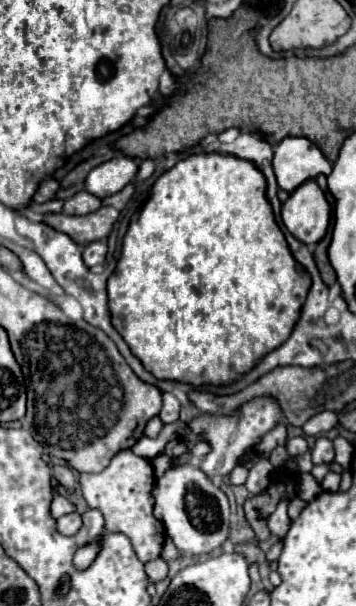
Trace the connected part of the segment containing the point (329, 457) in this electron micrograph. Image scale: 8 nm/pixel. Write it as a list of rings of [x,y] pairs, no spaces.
[[[316,438],[316,444],[312,448],[312,462],[314,464],[324,464],[324,462],[332,462],[332,460],[334,460],[332,440],[328,440],[328,438]]]

